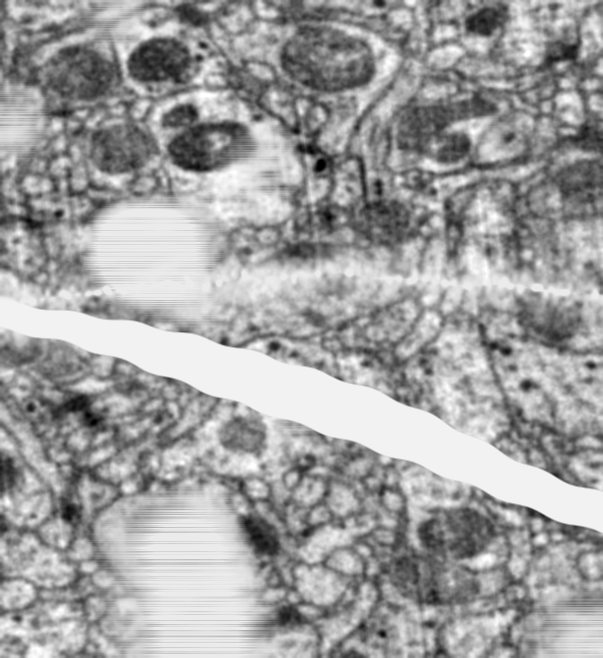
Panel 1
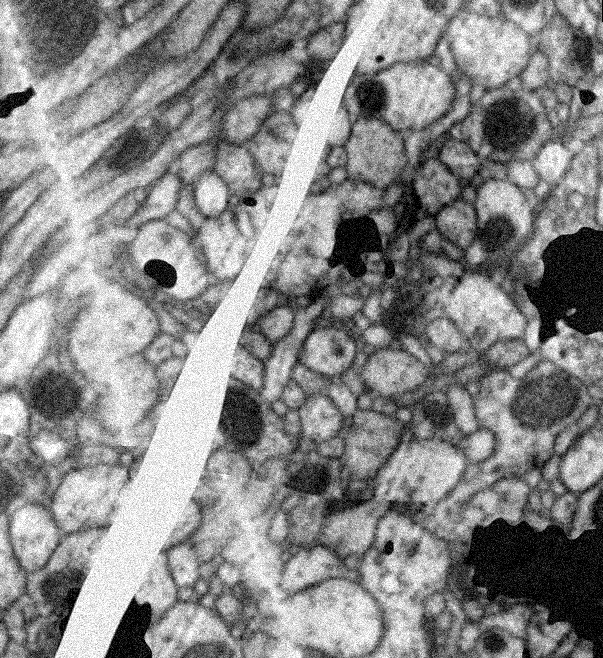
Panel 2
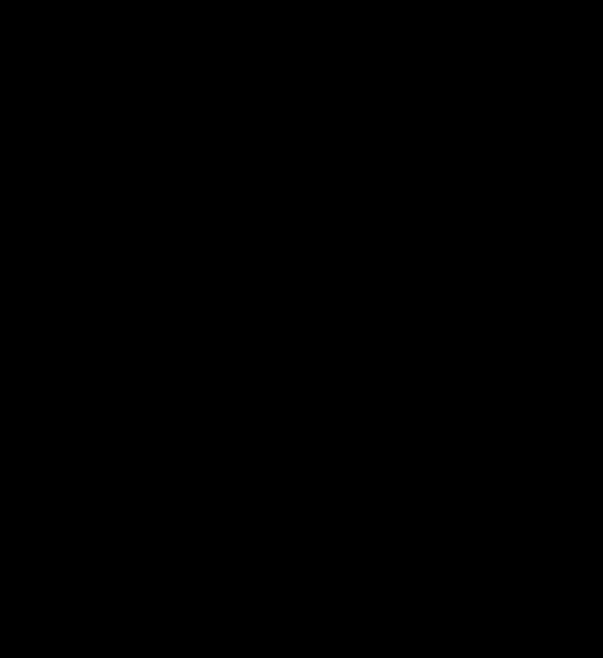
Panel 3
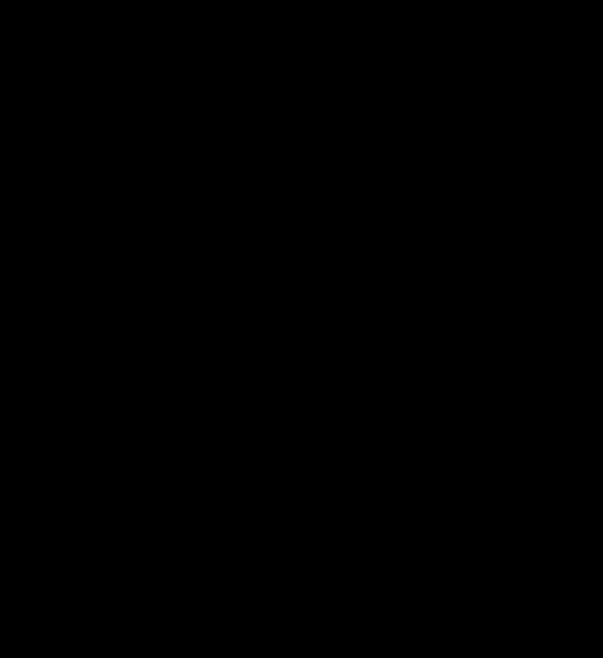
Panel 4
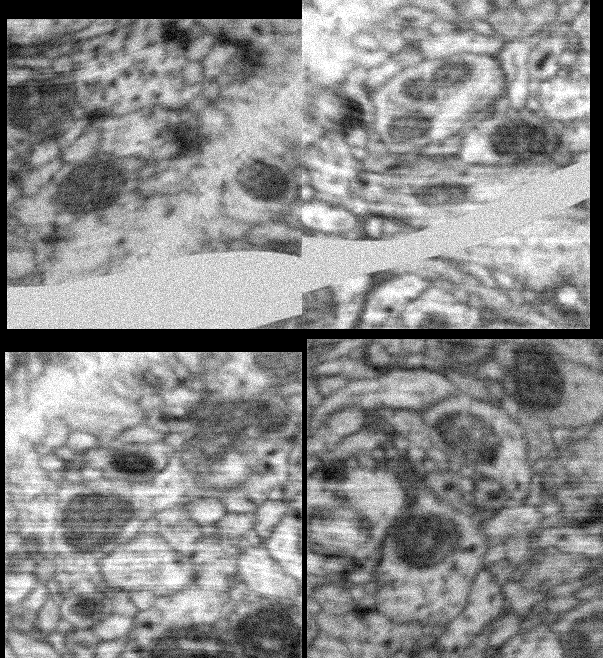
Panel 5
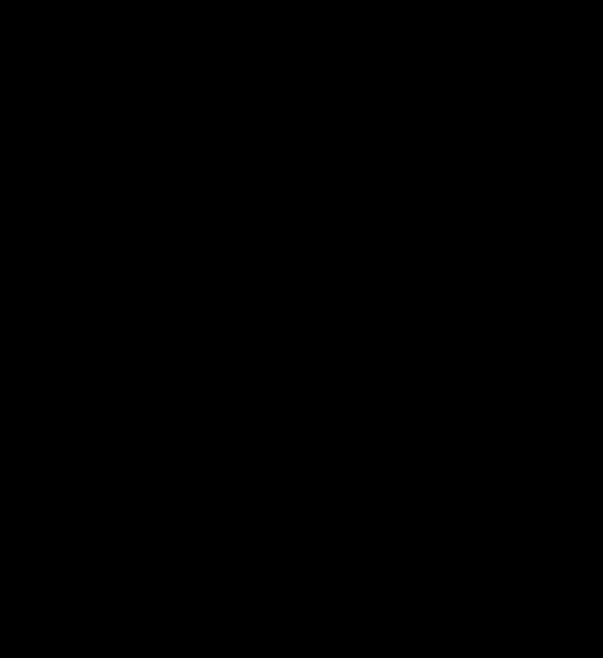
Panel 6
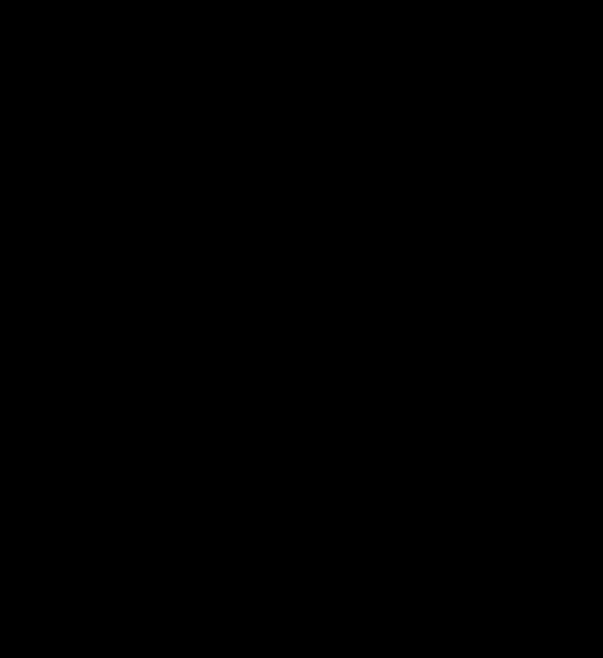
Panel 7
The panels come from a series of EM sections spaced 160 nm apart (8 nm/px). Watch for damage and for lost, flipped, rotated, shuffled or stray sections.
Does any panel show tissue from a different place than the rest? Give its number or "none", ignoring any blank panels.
2

